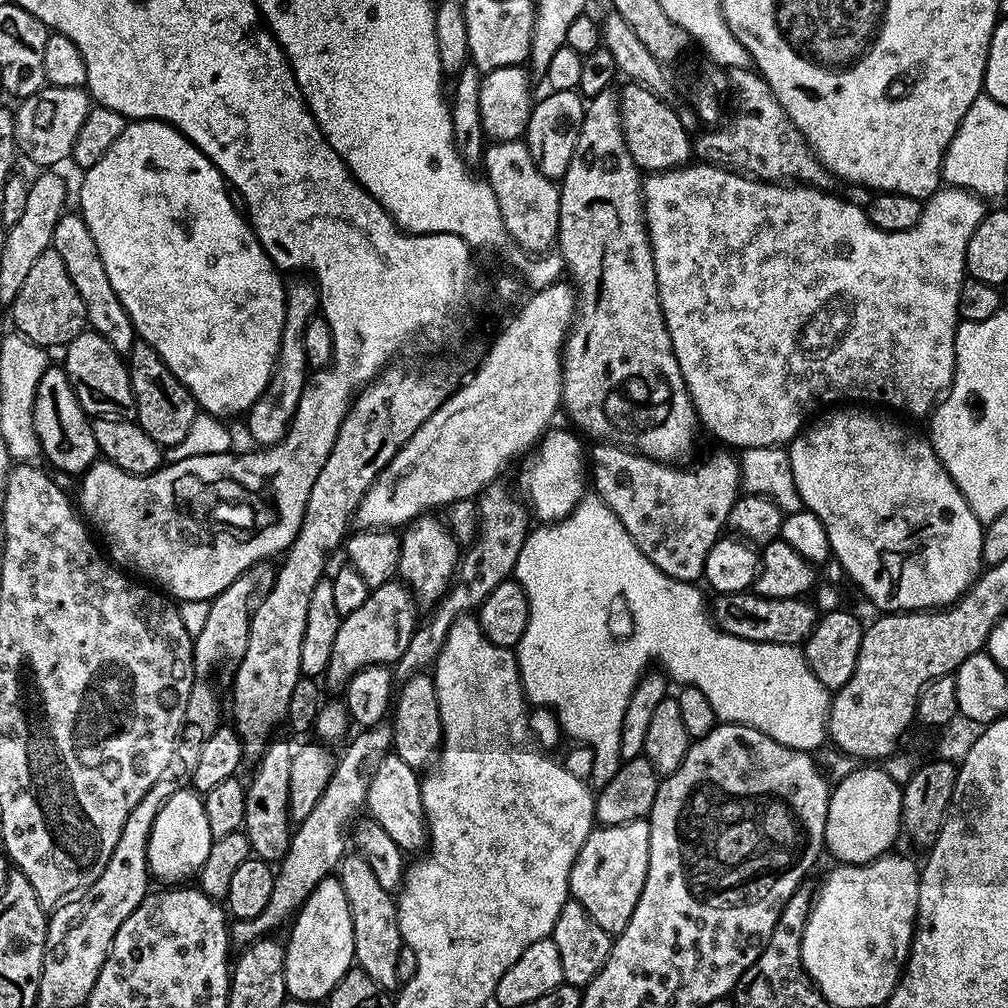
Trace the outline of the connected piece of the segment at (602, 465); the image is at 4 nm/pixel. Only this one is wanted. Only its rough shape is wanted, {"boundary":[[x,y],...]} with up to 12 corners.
{"boundary":[[618,444],[595,495],[662,574],[687,584],[741,495],[731,451],[697,468]]}

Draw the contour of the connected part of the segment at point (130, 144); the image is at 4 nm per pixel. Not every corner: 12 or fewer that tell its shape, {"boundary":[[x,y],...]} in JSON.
{"boundary":[[125,123],[84,217],[137,337],[247,413],[285,281],[212,159]]}

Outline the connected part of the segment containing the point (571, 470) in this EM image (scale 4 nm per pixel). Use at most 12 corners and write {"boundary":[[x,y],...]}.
{"boundary":[[549,431],[520,472],[537,521],[563,520],[585,495],[586,448]]}

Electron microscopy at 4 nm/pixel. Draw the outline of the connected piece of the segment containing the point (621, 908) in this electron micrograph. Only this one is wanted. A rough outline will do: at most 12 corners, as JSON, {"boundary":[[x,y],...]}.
{"boundary":[[647,819],[593,827],[568,891],[602,930],[634,914]]}

